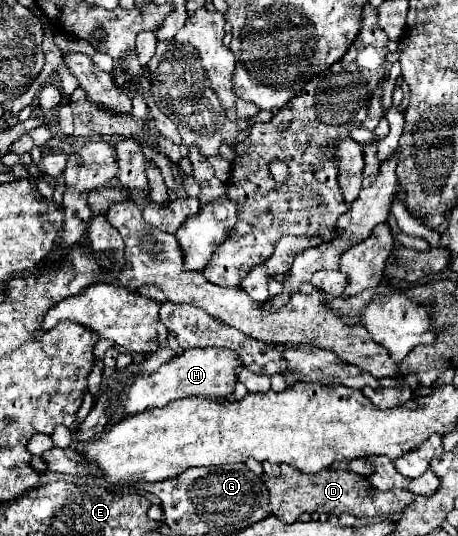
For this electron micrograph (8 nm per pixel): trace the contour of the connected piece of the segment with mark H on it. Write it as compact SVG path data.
M191 348L185 350L181 356L171 358L169 362L161 364L155 372L141 372L137 374L135 382L129 388L125 400L125 412L137 414L145 408L161 408L173 400L201 396L201 398L223 398L233 392L237 382L237 368L241 366L239 356L227 348Z

